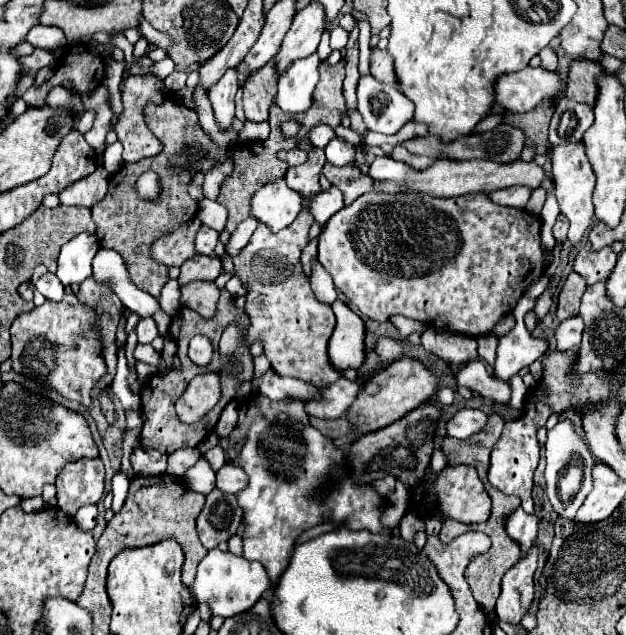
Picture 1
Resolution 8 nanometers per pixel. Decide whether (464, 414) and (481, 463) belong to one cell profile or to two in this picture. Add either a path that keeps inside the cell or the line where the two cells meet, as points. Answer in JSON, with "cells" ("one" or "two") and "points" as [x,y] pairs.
{"cells":"two","points":[[448,436],[457,439],[469,439],[469,437],[476,436],[477,433],[481,433],[481,431],[485,429],[485,427],[488,425],[490,416]]}

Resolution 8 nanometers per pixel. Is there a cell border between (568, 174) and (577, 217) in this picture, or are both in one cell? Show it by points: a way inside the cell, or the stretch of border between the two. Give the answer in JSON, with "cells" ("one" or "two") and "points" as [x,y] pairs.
{"cells":"one","points":[[575,217]]}

